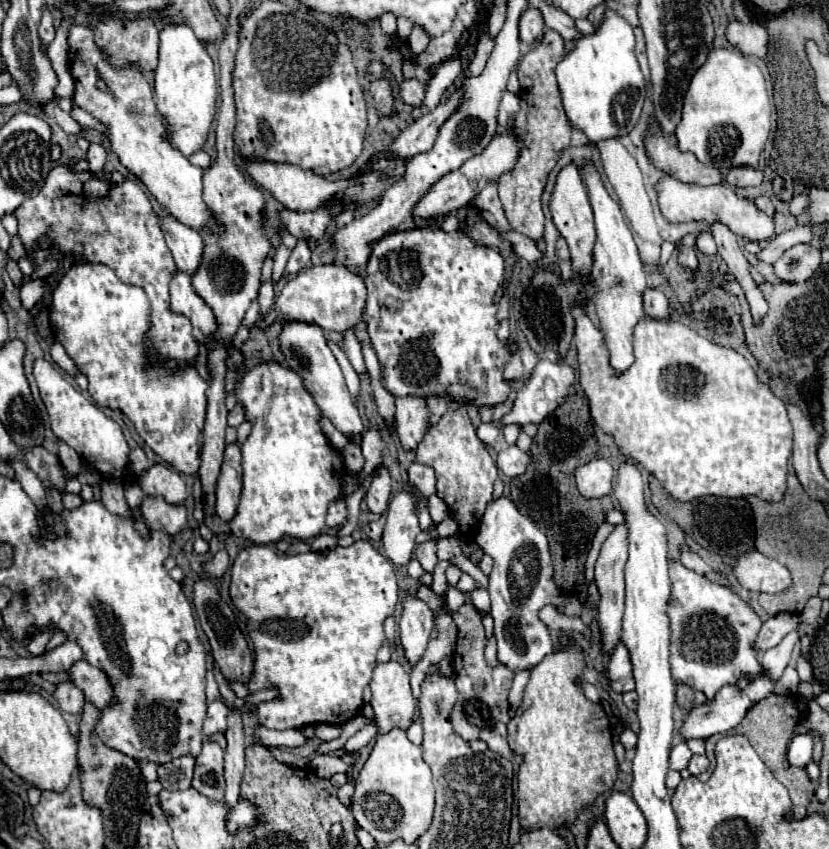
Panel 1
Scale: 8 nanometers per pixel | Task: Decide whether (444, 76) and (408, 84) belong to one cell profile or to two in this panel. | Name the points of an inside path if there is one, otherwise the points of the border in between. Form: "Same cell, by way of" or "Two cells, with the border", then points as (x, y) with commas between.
Two cells, with the border (413, 108), (420, 107), (423, 104), (423, 101), (426, 97), (427, 85)

